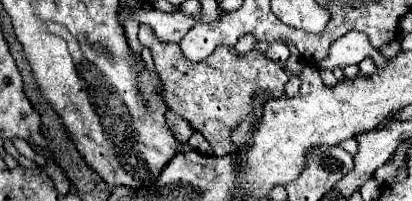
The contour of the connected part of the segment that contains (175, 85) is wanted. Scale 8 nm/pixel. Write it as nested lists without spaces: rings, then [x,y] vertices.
[[[140,25],[138,39],[152,51],[154,67],[166,89],[164,97],[168,107],[188,121],[194,131],[200,131],[218,157],[234,151],[230,145],[230,131],[238,127],[244,117],[254,113],[252,95],[258,89],[266,89],[270,99],[280,99],[284,95],[288,75],[284,73],[282,65],[266,59],[260,51],[248,51],[246,55],[240,55],[234,49],[216,47],[210,57],[194,63],[184,57],[178,43],[160,43],[148,25]]]

